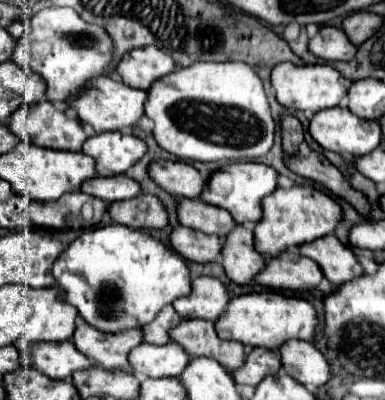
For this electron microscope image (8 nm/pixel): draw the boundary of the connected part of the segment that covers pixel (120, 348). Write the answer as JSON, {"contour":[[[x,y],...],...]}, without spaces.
{"contour":[[[80,324],[74,332],[76,348],[86,352],[86,356],[92,356],[98,366],[102,366],[104,370],[124,370],[128,374],[132,374],[128,354],[142,342],[144,334],[140,330],[124,332],[124,336],[108,336],[104,332],[96,332],[96,328],[88,324]]]}

